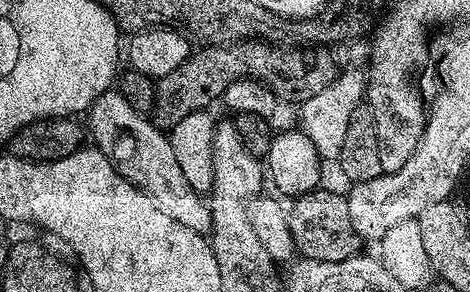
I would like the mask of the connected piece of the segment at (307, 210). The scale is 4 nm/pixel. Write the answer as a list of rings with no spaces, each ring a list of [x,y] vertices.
[[[327,187],[313,189],[303,197],[293,198],[288,218],[295,250],[305,259],[316,259],[328,263],[340,263],[349,257],[359,256],[364,238],[352,227],[352,215],[348,215],[348,203],[340,192],[333,193]]]

